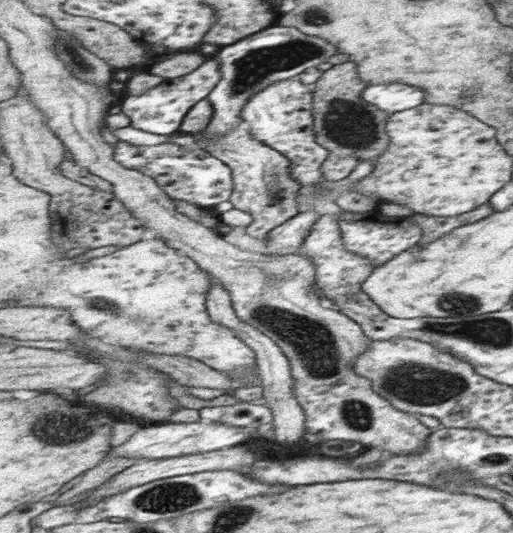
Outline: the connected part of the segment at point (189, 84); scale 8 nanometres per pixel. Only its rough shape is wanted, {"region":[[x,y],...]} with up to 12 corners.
{"region":[[219,60],[187,76],[123,97],[132,126],[180,130],[222,79]]}

